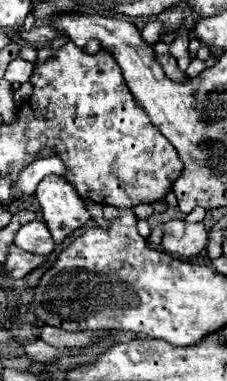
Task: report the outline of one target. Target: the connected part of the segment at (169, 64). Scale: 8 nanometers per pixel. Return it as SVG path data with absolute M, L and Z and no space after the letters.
M155 54L155 60L163 66L165 74L167 74L171 80L179 80L179 82L187 80L187 76L177 68L177 62L175 62L175 58L173 58L171 54Z

